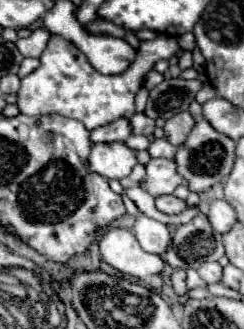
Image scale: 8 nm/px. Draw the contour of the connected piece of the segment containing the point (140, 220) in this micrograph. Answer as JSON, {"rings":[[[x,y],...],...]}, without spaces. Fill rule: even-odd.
{"rings":[[[143,214],[137,216],[133,234],[139,240],[141,248],[151,254],[163,254],[169,248],[169,228],[157,220],[151,220]]]}

